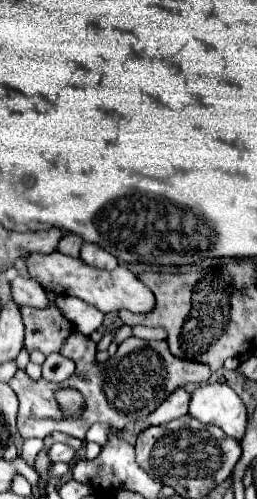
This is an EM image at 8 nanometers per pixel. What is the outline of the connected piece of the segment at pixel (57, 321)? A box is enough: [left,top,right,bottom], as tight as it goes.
[22,293,72,355]

